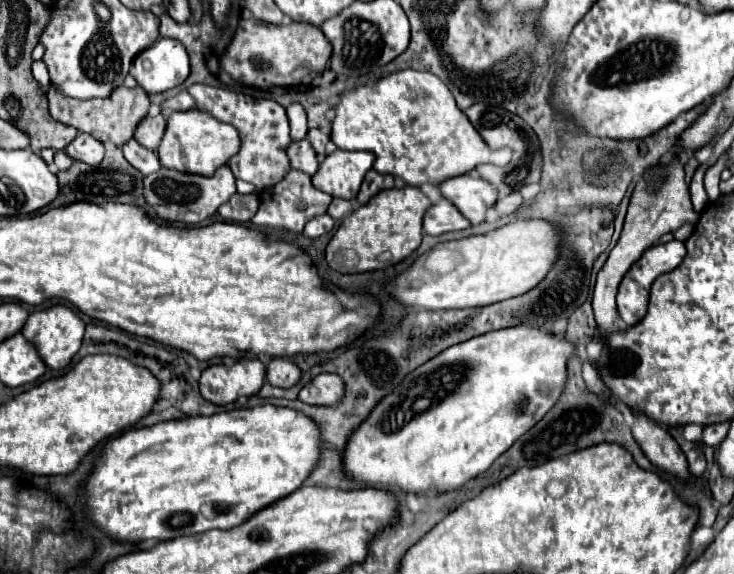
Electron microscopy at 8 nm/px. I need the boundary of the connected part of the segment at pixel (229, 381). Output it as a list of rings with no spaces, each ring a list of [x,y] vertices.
[[[241,358],[235,364],[215,364],[201,372],[201,396],[213,404],[231,404],[241,396],[261,390],[265,366],[257,358]]]

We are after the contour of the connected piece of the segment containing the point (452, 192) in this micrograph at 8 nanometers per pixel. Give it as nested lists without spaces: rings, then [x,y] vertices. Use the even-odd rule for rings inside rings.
[[[455,176],[437,184],[437,188],[441,190],[443,198],[449,198],[449,202],[455,204],[471,224],[481,224],[487,208],[491,208],[497,200],[495,188],[483,178]]]

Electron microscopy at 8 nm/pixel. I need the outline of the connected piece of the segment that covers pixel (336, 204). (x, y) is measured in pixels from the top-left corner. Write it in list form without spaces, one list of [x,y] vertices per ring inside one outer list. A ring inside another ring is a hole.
[[[333,198],[327,214],[333,218],[333,220],[343,220],[349,212],[353,210],[353,204],[349,200],[341,200],[341,198]]]

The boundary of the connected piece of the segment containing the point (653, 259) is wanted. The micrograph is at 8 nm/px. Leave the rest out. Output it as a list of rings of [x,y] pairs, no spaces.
[[[673,240],[673,242],[667,242],[667,244],[655,244],[655,246],[647,248],[641,254],[641,258],[631,266],[631,270],[621,280],[619,294],[617,294],[617,310],[619,310],[619,316],[623,318],[623,322],[627,326],[637,324],[647,314],[649,290],[651,290],[651,284],[655,282],[655,278],[661,276],[661,274],[665,274],[665,272],[675,270],[681,264],[683,258],[685,258],[685,244],[679,242],[679,240]]]

